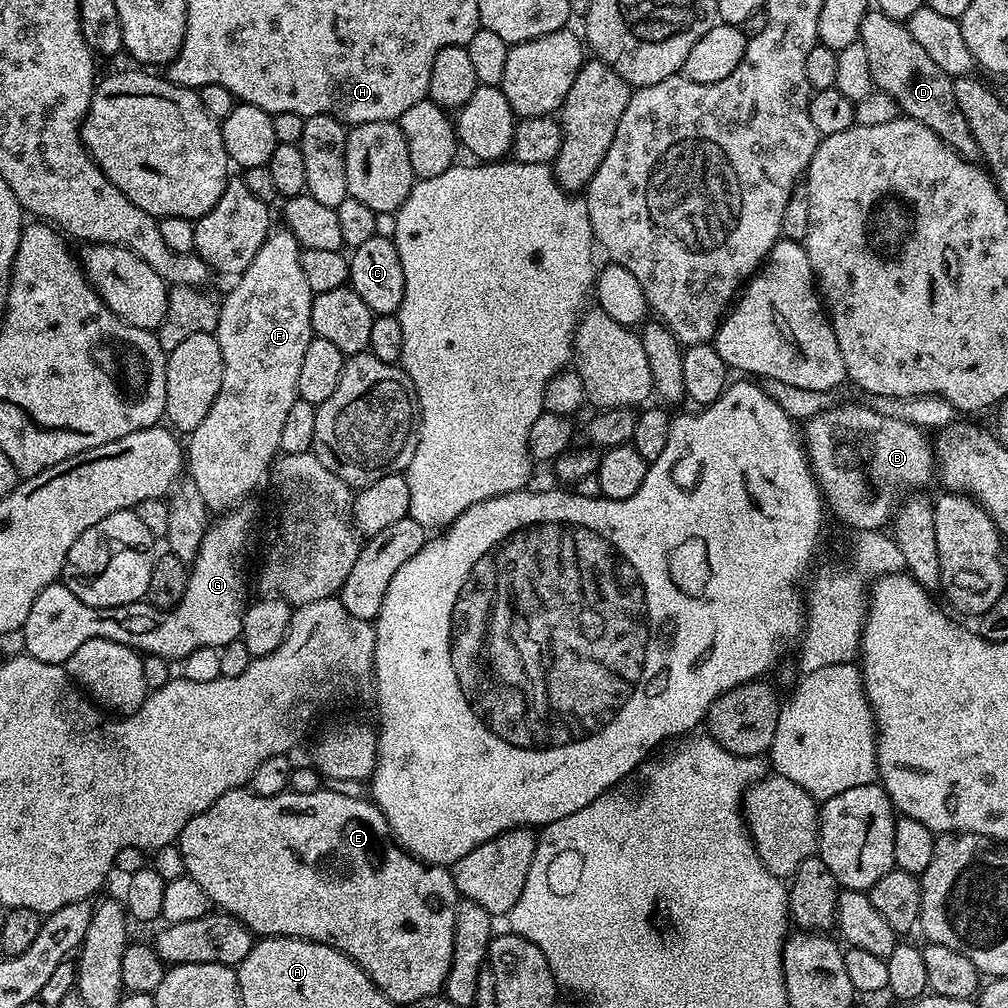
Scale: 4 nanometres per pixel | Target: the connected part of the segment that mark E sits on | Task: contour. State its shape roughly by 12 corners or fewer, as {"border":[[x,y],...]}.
{"border":[[235,788],[186,873],[393,1005],[448,981],[458,893],[371,799]]}

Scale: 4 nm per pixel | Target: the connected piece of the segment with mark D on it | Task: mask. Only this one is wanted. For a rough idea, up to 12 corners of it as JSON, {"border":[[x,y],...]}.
{"border":[[862,18],[873,85],[959,156],[980,160],[953,77],[907,23]]}

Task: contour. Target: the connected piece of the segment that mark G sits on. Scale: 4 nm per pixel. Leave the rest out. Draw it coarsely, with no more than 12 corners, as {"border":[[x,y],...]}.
{"border":[[252,512],[209,523],[173,608],[88,608],[62,582],[42,600],[51,663],[82,642],[183,661],[239,640]]}

